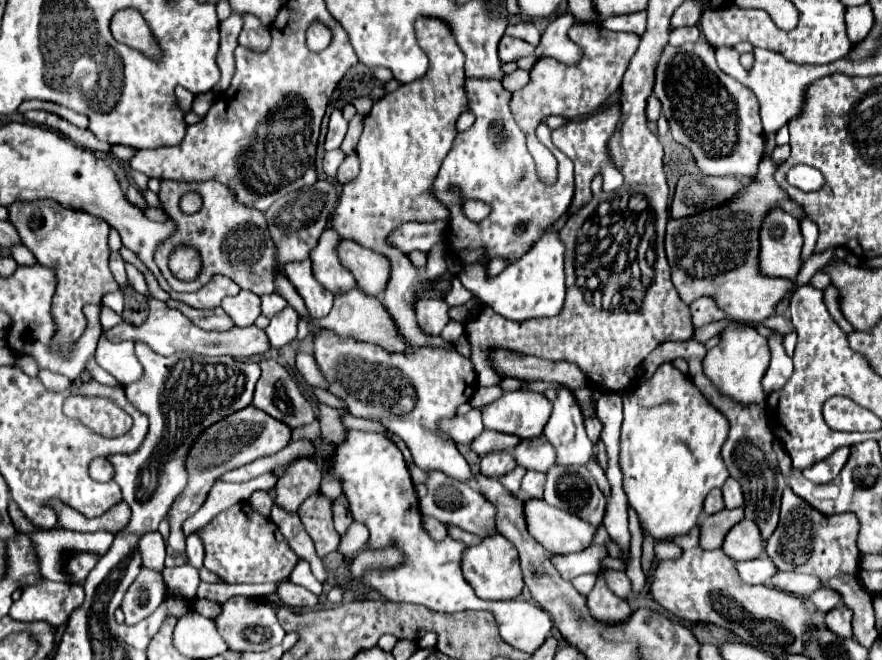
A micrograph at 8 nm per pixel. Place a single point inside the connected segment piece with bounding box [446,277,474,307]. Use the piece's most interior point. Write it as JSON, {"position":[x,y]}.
{"position":[458,296]}

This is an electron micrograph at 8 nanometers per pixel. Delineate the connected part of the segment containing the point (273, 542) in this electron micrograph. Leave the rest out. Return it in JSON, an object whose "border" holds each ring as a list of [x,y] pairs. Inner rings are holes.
{"border":[[[240,501],[218,513],[196,533],[206,549],[204,567],[220,575],[226,583],[280,583],[288,579],[298,561],[278,527],[253,511],[248,501]]]}

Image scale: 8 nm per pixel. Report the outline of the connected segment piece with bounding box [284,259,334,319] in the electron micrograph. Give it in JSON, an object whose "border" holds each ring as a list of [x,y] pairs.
{"border":[[[310,259],[300,261],[300,263],[286,263],[284,273],[290,279],[290,283],[296,287],[300,297],[304,299],[310,319],[322,319],[330,313],[334,295],[328,293],[328,289],[324,289],[324,285],[320,285],[314,279]]]}

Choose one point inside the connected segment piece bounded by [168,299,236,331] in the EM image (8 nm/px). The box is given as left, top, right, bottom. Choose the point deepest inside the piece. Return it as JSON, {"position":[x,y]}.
{"position":[214,320]}

